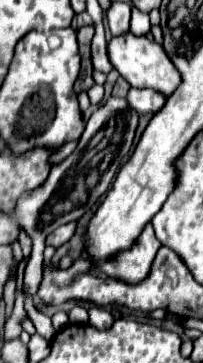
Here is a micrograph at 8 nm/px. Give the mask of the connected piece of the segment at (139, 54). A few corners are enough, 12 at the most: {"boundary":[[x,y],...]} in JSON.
{"boundary":[[108,41],[110,63],[132,87],[170,97],[182,83],[156,41]]}

